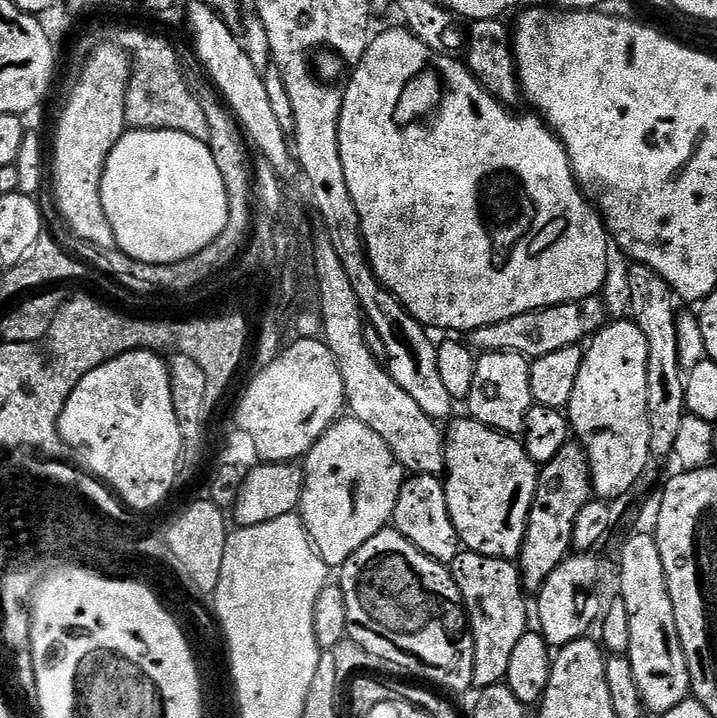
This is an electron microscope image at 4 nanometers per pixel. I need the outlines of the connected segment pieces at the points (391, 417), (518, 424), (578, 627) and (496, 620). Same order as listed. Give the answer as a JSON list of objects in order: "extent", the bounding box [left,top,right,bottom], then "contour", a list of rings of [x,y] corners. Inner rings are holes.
[{"extent":[310,230,444,476],"contour":[[[323,230],[315,233],[315,241],[310,251],[312,264],[316,267],[316,292],[320,295],[318,317],[322,325],[322,339],[338,362],[338,370],[342,370],[344,398],[346,408],[355,419],[361,420],[374,434],[381,436],[396,455],[396,461],[409,473],[421,476],[440,476],[444,467],[444,438],[441,425],[427,416],[394,382],[387,367],[370,354],[370,346],[366,346],[364,312],[358,302],[358,294],[354,294],[354,285],[346,278],[346,269],[334,254],[334,246],[330,243],[330,234]]]},{"extent":[466,352,533,434],"contour":[[[485,352],[477,359],[474,382],[466,401],[467,415],[500,432],[520,434],[524,431],[526,414],[533,406],[532,366],[521,352]]]},{"extent":[538,555,602,646],"contour":[[[569,555],[550,574],[538,593],[540,599],[539,631],[552,646],[563,646],[583,637],[592,623],[597,623],[602,604],[596,597],[596,583],[600,580],[600,564],[592,556]]]},{"extent":[450,550,529,689],"contour":[[[462,550],[450,565],[450,571],[468,609],[468,622],[474,638],[474,670],[472,683],[477,689],[489,688],[507,681],[510,654],[529,631],[528,600],[520,569],[501,556],[487,556]]]}]

